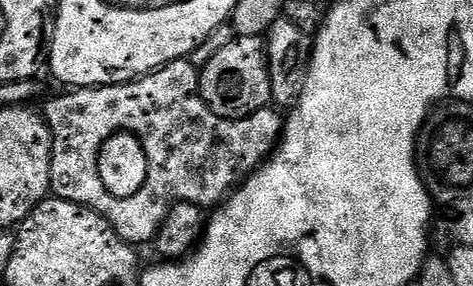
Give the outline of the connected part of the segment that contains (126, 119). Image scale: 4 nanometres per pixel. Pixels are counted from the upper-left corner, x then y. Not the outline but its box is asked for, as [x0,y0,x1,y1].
[44,60,284,248]

